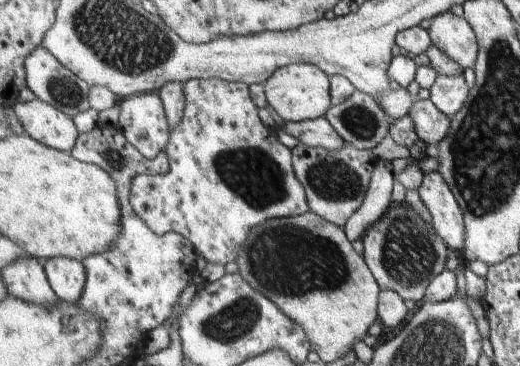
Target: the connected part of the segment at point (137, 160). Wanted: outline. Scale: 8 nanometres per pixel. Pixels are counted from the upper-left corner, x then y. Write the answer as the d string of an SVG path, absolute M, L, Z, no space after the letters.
M100 124L92 132L81 132L77 139L77 145L74 146L71 154L77 160L99 165L113 176L117 185L122 213L129 213L130 219L132 219L135 209L131 204L131 191L138 176L146 175L146 171L154 171L154 169L169 169L166 171L166 175L168 175L171 169L171 161L166 151L153 160L148 159L137 147L134 147L133 143L129 142L124 131L120 128L116 128L116 133L113 135L104 133L104 130L105 128Z

